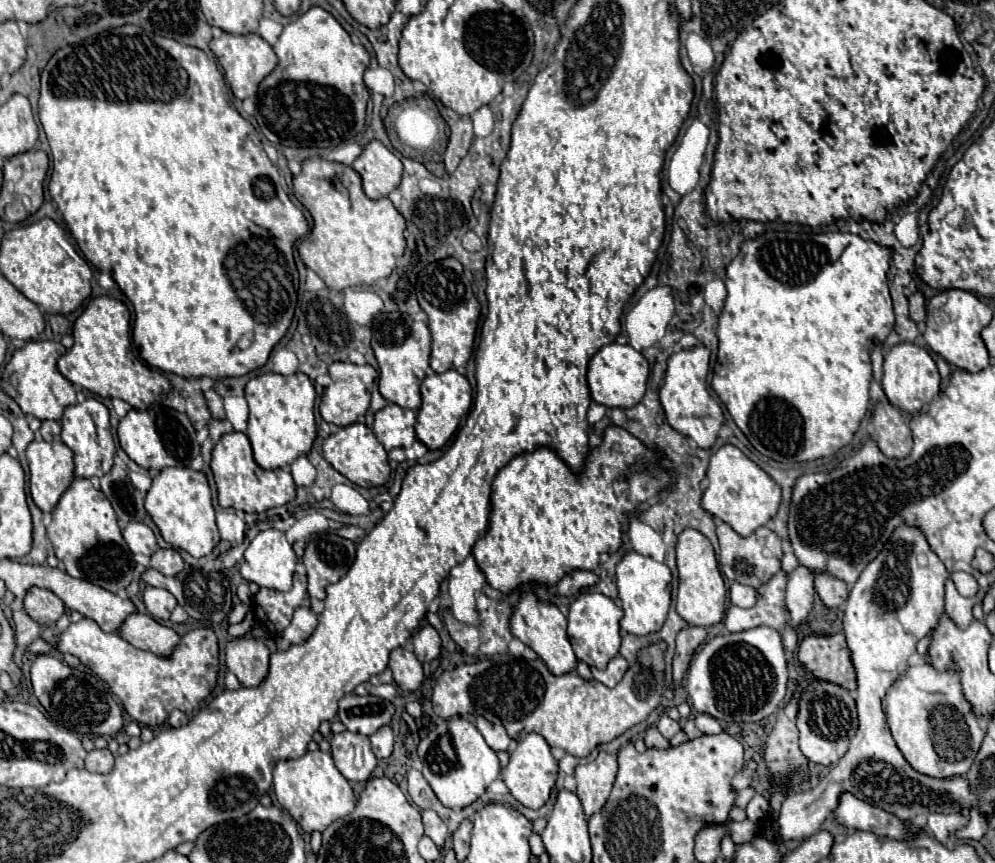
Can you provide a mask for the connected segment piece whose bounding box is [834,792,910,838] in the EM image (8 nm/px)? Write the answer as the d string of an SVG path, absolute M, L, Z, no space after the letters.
M850 792L840 794L834 816L836 816L836 822L846 828L866 830L876 836L888 836L888 838L908 838L910 836L910 832L904 828L902 820L884 812L878 806L858 800Z

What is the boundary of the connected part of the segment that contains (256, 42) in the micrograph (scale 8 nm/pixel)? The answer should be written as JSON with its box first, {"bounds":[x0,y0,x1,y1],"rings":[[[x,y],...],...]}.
{"bounds":[210,32,278,100],"rings":[[[224,32],[220,38],[214,38],[210,42],[210,50],[214,52],[214,56],[218,58],[218,62],[224,68],[226,80],[230,84],[230,90],[234,92],[236,98],[244,100],[248,96],[252,96],[258,90],[258,84],[276,68],[278,58],[272,50],[272,46],[260,38],[260,34],[244,34],[244,36],[234,36]]]}

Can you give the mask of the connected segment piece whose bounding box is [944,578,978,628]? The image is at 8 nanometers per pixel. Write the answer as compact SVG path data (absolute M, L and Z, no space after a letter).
M948 578L945 582L945 612L948 612L956 624L960 628L966 628L970 622L972 622L972 606L978 602L978 596L974 598L964 598L958 594L958 590L954 588L954 582L951 578Z

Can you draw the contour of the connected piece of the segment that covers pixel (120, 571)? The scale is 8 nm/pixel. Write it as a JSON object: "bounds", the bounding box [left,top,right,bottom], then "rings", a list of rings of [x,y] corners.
{"bounds":[46,476,132,598],"rings":[[[74,476],[68,490],[60,496],[58,504],[54,506],[52,520],[46,532],[48,540],[54,546],[56,558],[64,564],[70,576],[88,580],[122,598],[126,596],[126,588],[132,582],[132,552],[122,538],[112,504],[108,504],[104,492],[96,490],[90,480]]]}

